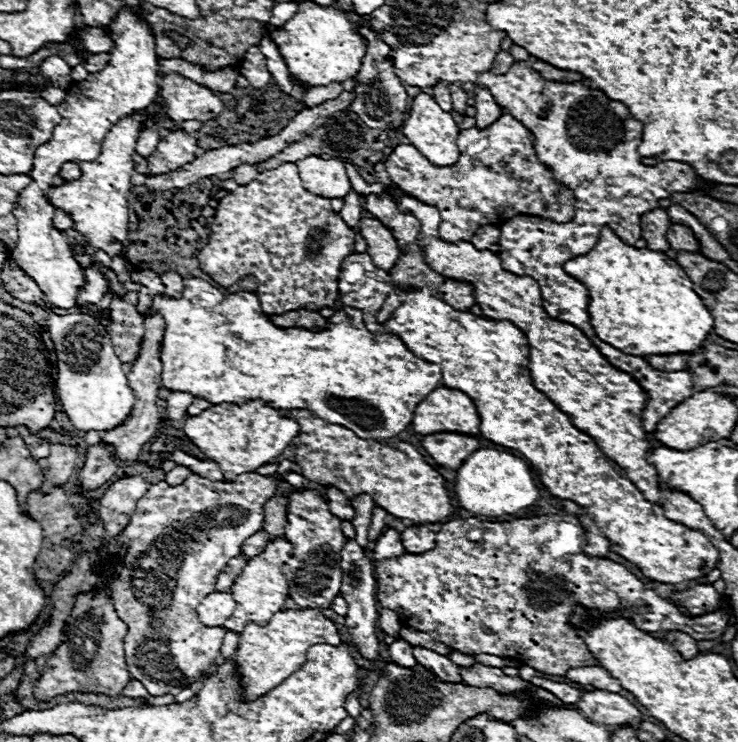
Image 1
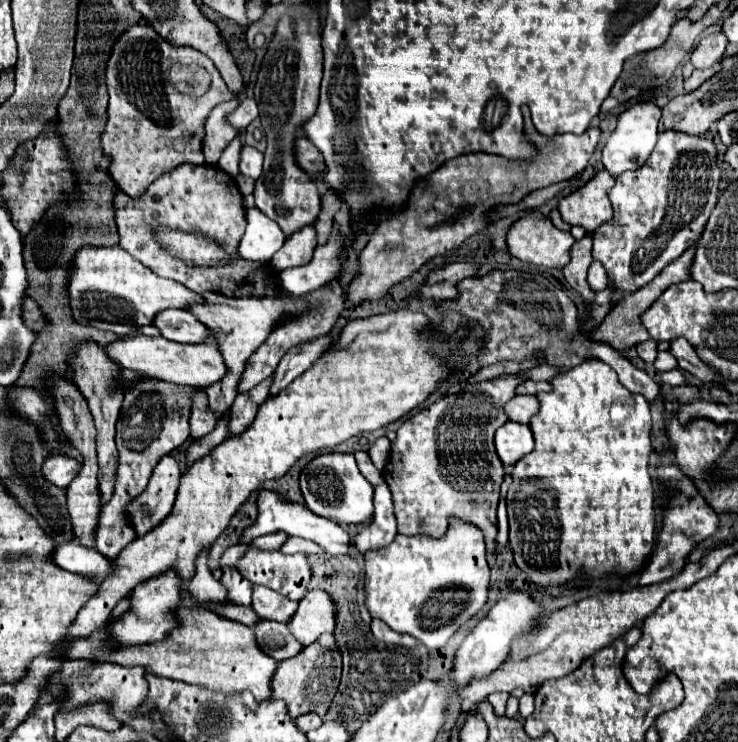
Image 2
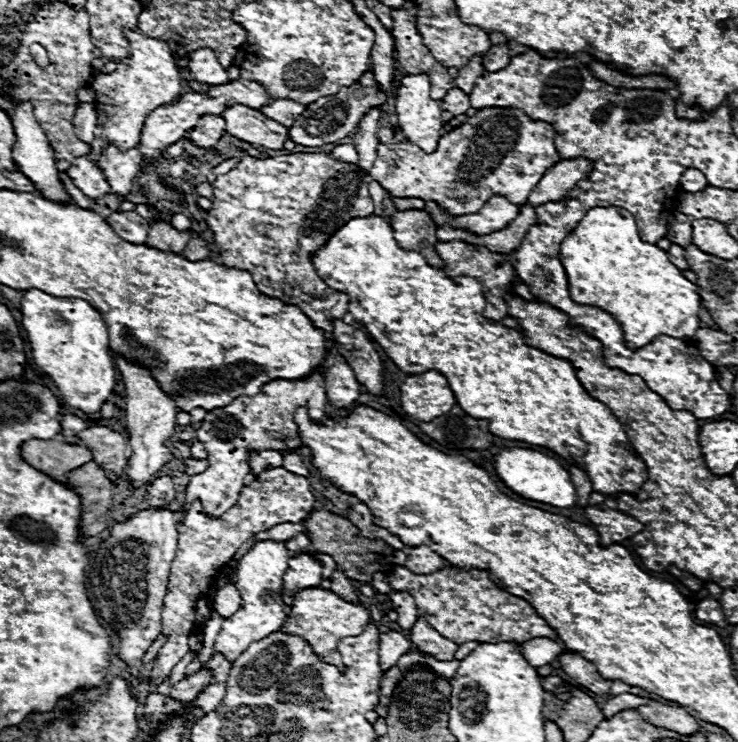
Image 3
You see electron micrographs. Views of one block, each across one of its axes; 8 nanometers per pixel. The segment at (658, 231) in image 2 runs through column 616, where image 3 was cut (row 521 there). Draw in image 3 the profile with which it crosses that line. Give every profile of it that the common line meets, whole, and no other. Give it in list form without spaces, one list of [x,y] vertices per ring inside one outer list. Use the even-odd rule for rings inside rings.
[[[272,468],[256,476],[250,486],[244,486],[238,502],[230,512],[224,512],[220,518],[210,518],[204,512],[200,500],[194,500],[182,520],[176,522],[178,530],[178,548],[168,576],[166,596],[162,600],[162,634],[168,636],[166,644],[158,650],[156,664],[150,670],[152,684],[160,686],[172,672],[172,668],[188,654],[190,634],[196,634],[206,620],[210,620],[210,584],[218,570],[232,560],[236,550],[250,540],[254,534],[270,530],[276,524],[284,522],[302,522],[314,504],[314,494],[310,492],[310,480],[298,474],[292,474],[284,468]]]

